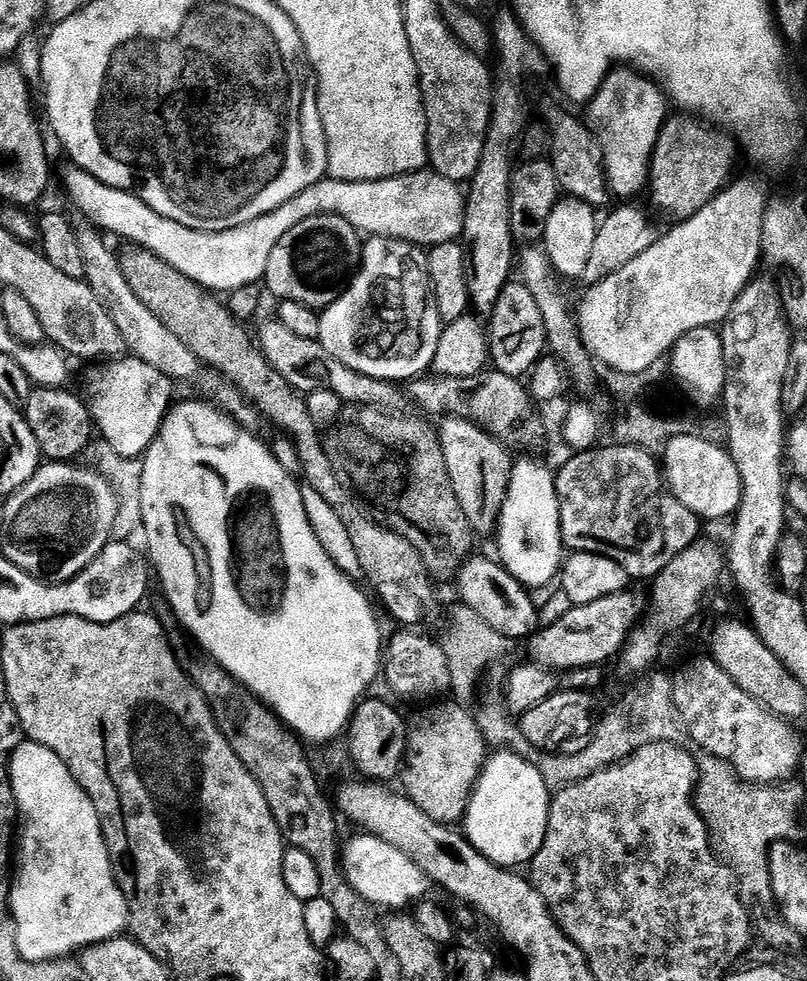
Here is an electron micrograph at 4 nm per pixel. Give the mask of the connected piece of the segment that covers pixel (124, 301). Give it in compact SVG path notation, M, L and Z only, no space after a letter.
M77 227L75 233L78 246L82 246L82 262L86 262L84 280L92 287L96 297L103 302L110 318L114 318L114 326L118 326L122 334L125 349L133 357L141 359L149 366L154 366L172 381L176 381L180 376L195 376L198 371L196 356L190 354L190 350L186 350L184 343L175 334L170 334L170 330L166 330L162 322L158 322L154 310L147 308L138 298L138 294L130 290L130 282L126 282L122 274L117 253L115 251L112 253L108 249L107 242L104 241L107 239L95 227L83 227Z

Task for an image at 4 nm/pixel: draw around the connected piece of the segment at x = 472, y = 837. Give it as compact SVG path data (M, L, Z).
M495 751L481 768L468 800L467 814L462 821L465 836L487 860L501 868L525 867L545 841L552 797L550 785L536 767L513 752Z

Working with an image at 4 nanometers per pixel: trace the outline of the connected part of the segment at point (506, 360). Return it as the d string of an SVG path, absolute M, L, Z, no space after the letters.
M510 282L502 294L498 294L498 302L486 324L486 335L491 367L502 374L527 377L545 355L548 347L546 326L533 295L523 283Z

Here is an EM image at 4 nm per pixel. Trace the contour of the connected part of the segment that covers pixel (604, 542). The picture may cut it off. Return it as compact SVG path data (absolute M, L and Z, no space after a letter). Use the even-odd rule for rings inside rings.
M609 443L609 448L593 446L587 451L577 451L566 466L555 473L556 493L560 503L560 529L565 549L572 552L597 552L599 556L610 558L626 570L633 580L651 581L664 569L670 561L678 558L682 550L686 550L701 539L702 521L678 498L674 498L667 490L656 492L656 484L652 479L658 476L652 468L643 468L636 464L637 449L630 445Z

